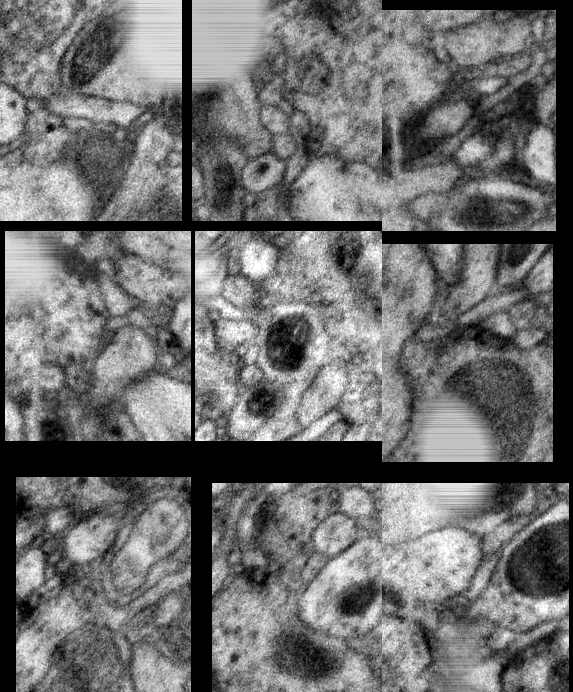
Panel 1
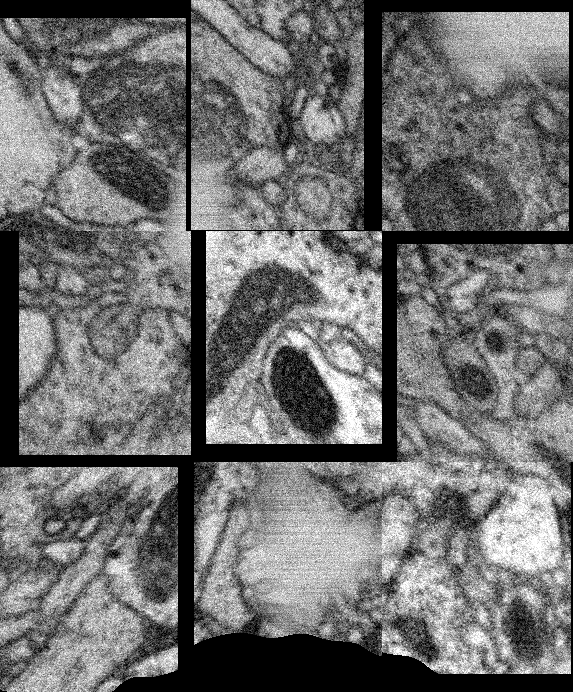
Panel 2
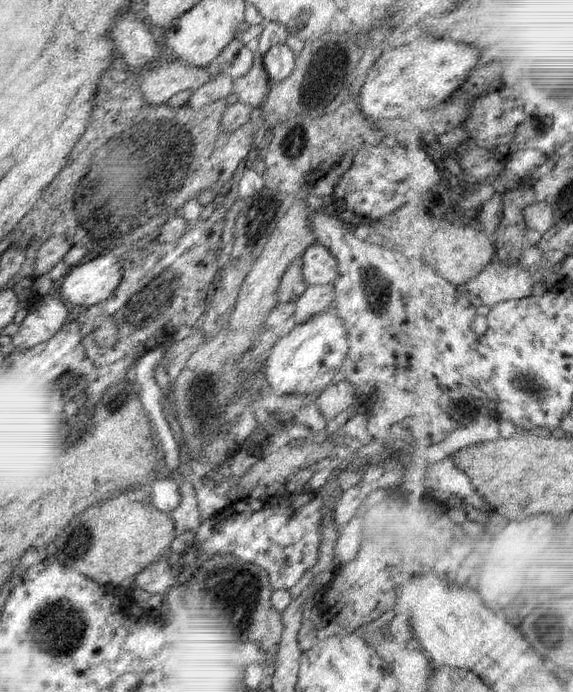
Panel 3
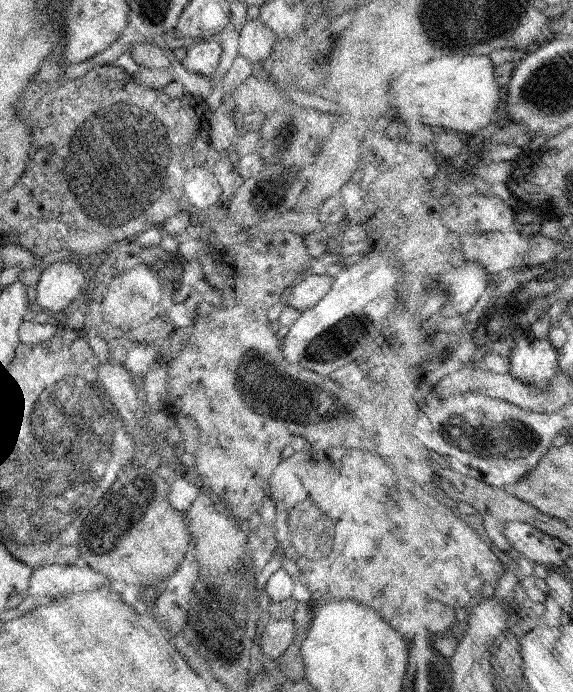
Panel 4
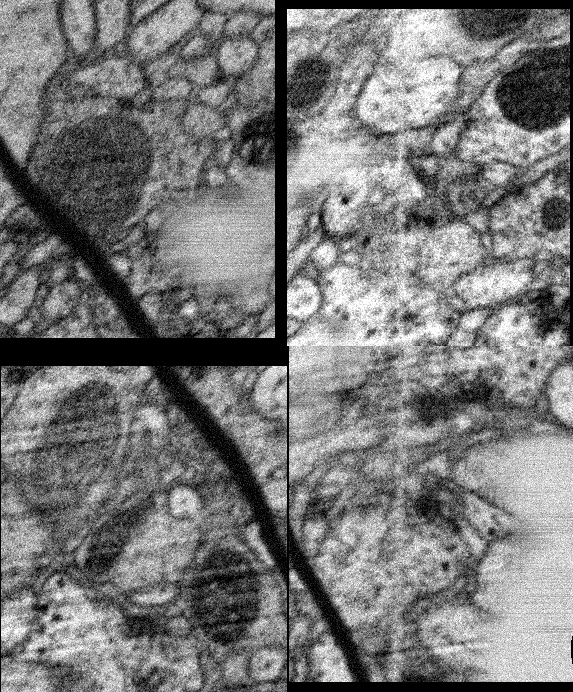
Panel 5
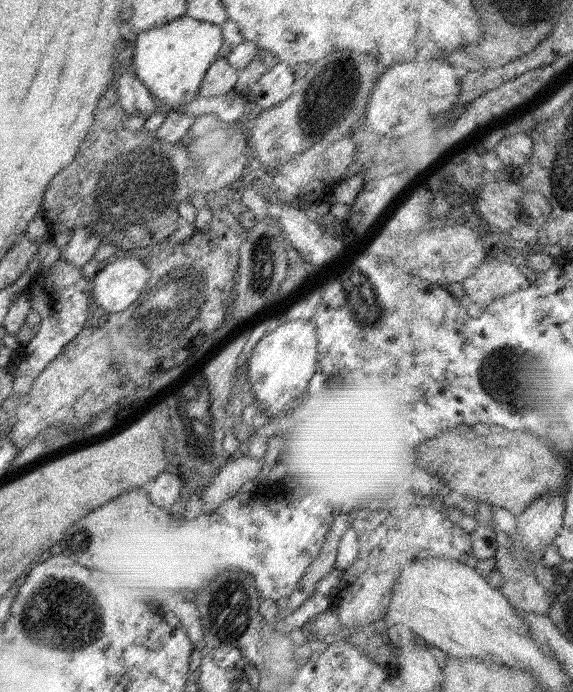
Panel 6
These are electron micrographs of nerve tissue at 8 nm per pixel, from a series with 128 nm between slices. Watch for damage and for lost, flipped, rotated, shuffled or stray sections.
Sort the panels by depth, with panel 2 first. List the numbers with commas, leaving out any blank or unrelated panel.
2, 4, 1, 5, 3, 6

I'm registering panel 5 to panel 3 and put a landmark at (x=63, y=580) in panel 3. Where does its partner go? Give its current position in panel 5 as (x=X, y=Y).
(x=90, y=596)

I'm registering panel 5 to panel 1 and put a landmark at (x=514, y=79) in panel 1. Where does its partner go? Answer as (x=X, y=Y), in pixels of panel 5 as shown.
(x=520, y=314)

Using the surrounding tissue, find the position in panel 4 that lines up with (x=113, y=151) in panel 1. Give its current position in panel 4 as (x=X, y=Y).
(x=122, y=630)

